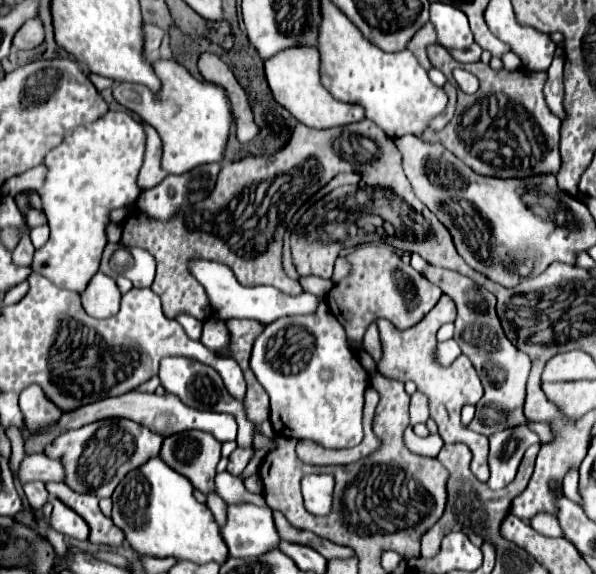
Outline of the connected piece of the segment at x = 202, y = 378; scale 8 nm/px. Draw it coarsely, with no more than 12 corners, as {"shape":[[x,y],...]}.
{"shape":[[164,357],[158,371],[166,393],[200,411],[232,413],[236,442],[253,448],[254,425],[242,401],[226,391],[216,369]]}

